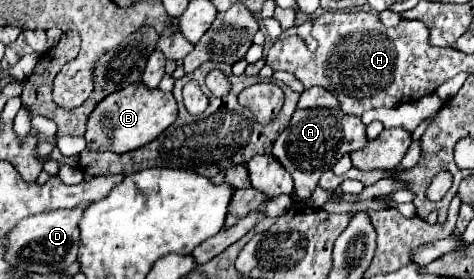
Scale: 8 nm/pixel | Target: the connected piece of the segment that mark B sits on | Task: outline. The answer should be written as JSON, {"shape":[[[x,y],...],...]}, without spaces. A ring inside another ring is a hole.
{"shape":[[[130,84],[110,96],[106,96],[88,118],[86,144],[96,152],[116,152],[124,154],[134,148],[140,148],[154,138],[158,138],[178,116],[176,100],[170,92],[148,90],[144,84]]]}

